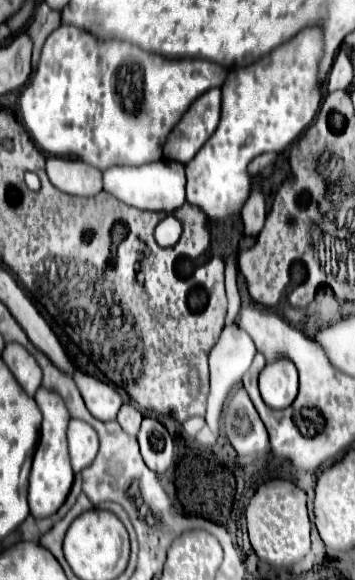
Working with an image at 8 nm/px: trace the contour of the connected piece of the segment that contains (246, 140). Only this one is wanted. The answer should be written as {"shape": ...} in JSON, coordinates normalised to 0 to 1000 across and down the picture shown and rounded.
{"shape":[[[865,47],[837,57],[820,71],[763,88],[763,95],[735,98],[713,112],[685,119],[662,119],[645,126],[634,147],[623,150],[628,181],[623,181],[623,209],[589,243],[566,253],[555,271],[532,278],[527,291],[527,347],[577,360],[577,371],[594,378],[639,378],[656,367],[673,367],[685,350],[701,340],[707,312],[696,298],[696,284],[735,264],[786,264],[882,209],[904,181],[899,140],[893,140],[893,112],[910,95],[910,57],[899,47]]]}

